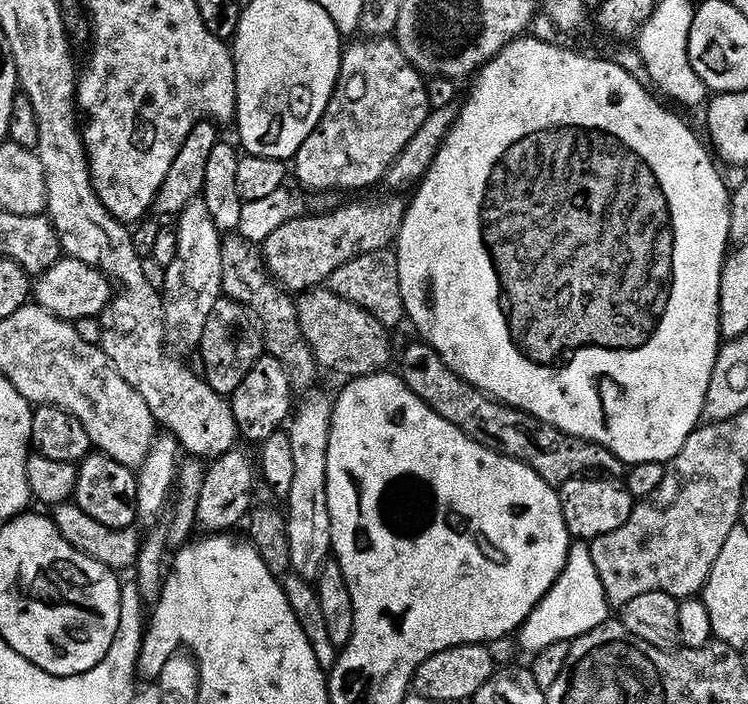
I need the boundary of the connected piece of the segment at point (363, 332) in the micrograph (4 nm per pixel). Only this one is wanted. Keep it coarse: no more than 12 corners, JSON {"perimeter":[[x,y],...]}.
{"perimeter":[[317,286],[296,321],[321,369],[343,378],[389,367],[389,333]]}

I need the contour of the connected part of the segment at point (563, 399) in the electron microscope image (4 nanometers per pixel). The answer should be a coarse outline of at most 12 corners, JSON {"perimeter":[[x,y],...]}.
{"perimeter":[[507,44],[394,245],[477,392],[667,465],[720,357],[717,161]]}

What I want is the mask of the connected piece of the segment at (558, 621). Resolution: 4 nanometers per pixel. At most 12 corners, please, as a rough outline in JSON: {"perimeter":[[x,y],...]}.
{"perimeter":[[573,543],[558,582],[518,629],[529,654],[609,623],[592,549]]}

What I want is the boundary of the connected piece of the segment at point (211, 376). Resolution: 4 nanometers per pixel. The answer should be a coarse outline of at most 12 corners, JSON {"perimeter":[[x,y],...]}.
{"perimeter":[[222,298],[198,341],[203,379],[231,397],[266,352],[249,309]]}

